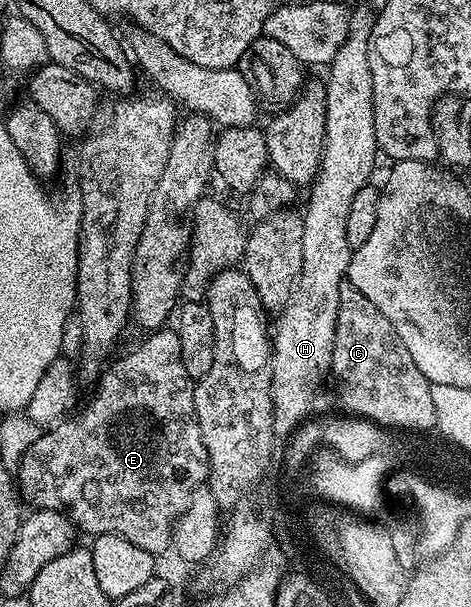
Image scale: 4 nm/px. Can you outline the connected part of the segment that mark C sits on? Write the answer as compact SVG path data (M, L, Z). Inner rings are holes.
M348 281L340 285L340 309L336 317L334 349L330 352L332 379L338 382L338 403L347 416L358 416L382 427L407 433L429 432L434 421L431 383L404 349L404 341L392 329L392 321Z

